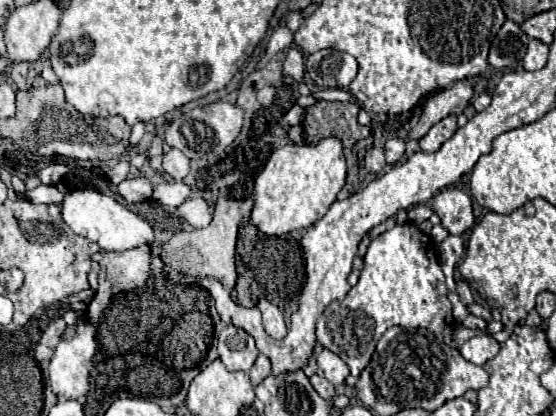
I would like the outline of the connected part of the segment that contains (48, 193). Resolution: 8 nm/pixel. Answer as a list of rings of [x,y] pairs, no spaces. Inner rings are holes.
[[[40,184],[38,188],[28,190],[24,196],[34,204],[60,204],[62,202],[62,192],[58,192],[56,186],[46,186],[46,184]]]

